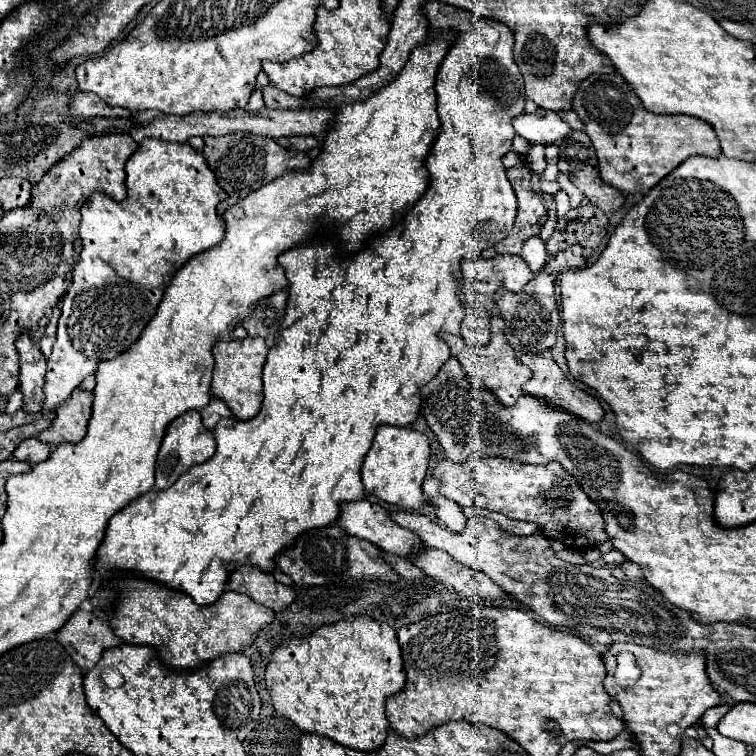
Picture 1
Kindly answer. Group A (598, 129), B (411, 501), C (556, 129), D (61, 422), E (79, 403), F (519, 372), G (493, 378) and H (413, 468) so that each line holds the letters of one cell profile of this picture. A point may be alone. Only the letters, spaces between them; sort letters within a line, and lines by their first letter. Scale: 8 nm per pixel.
A
B H
C
D E
F G

